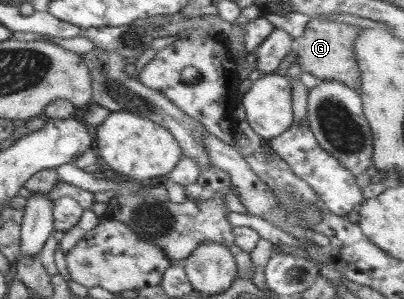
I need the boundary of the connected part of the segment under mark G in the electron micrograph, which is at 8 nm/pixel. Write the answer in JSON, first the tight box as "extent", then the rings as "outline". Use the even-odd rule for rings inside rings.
{"extent":[293,18,361,88],"outline":[[[323,18],[311,19],[303,32],[294,42],[293,50],[297,52],[297,63],[302,72],[309,72],[321,81],[337,81],[349,88],[361,88],[361,72],[359,72],[357,58],[354,56],[354,41],[358,38],[361,27],[350,26],[346,23],[326,20]]]}

